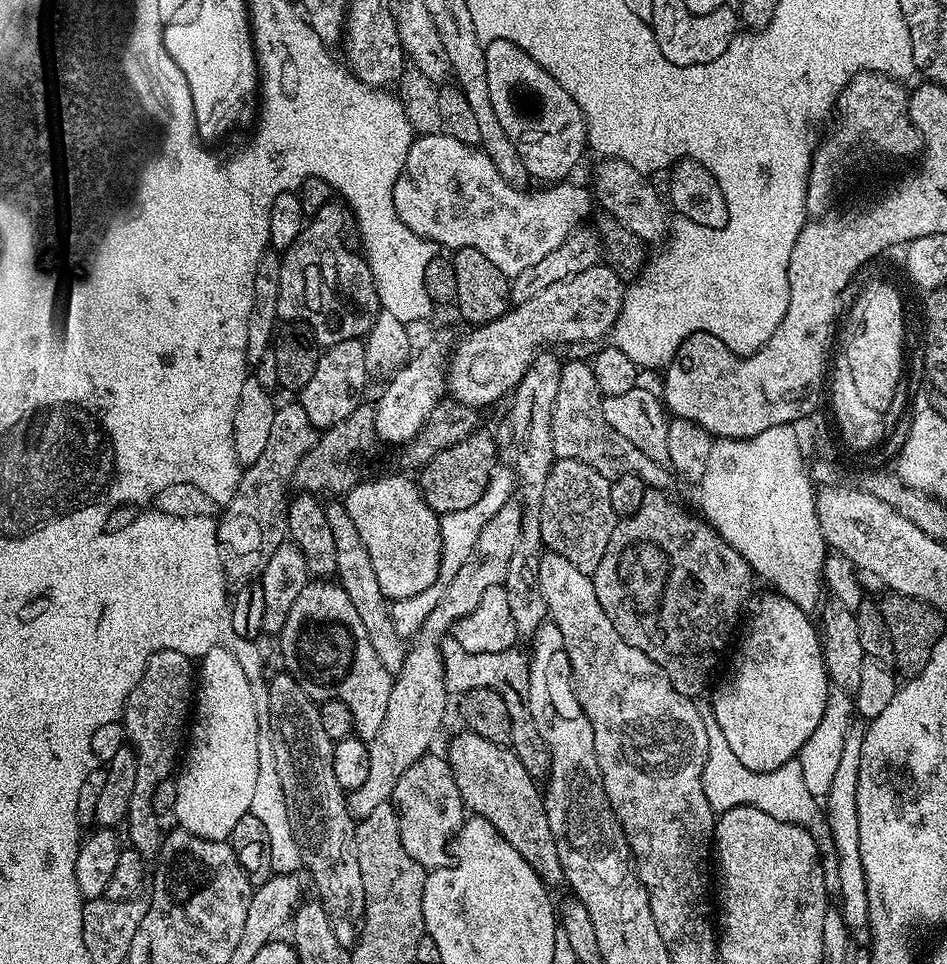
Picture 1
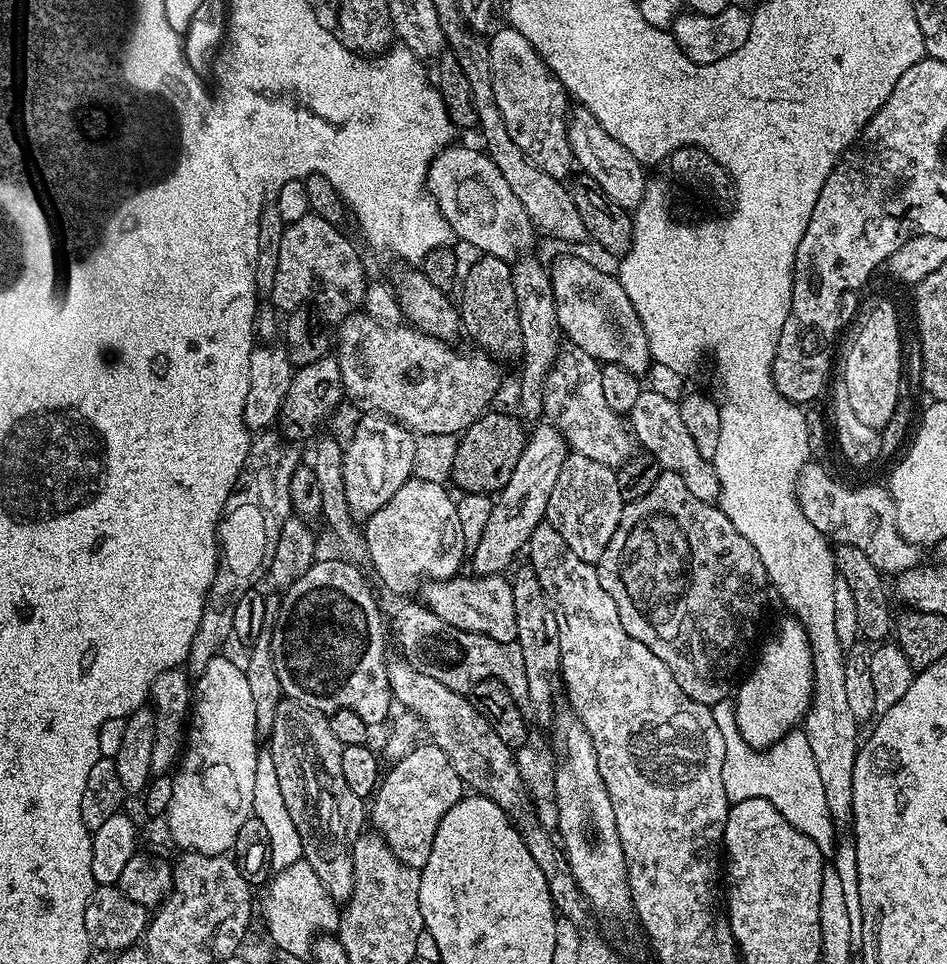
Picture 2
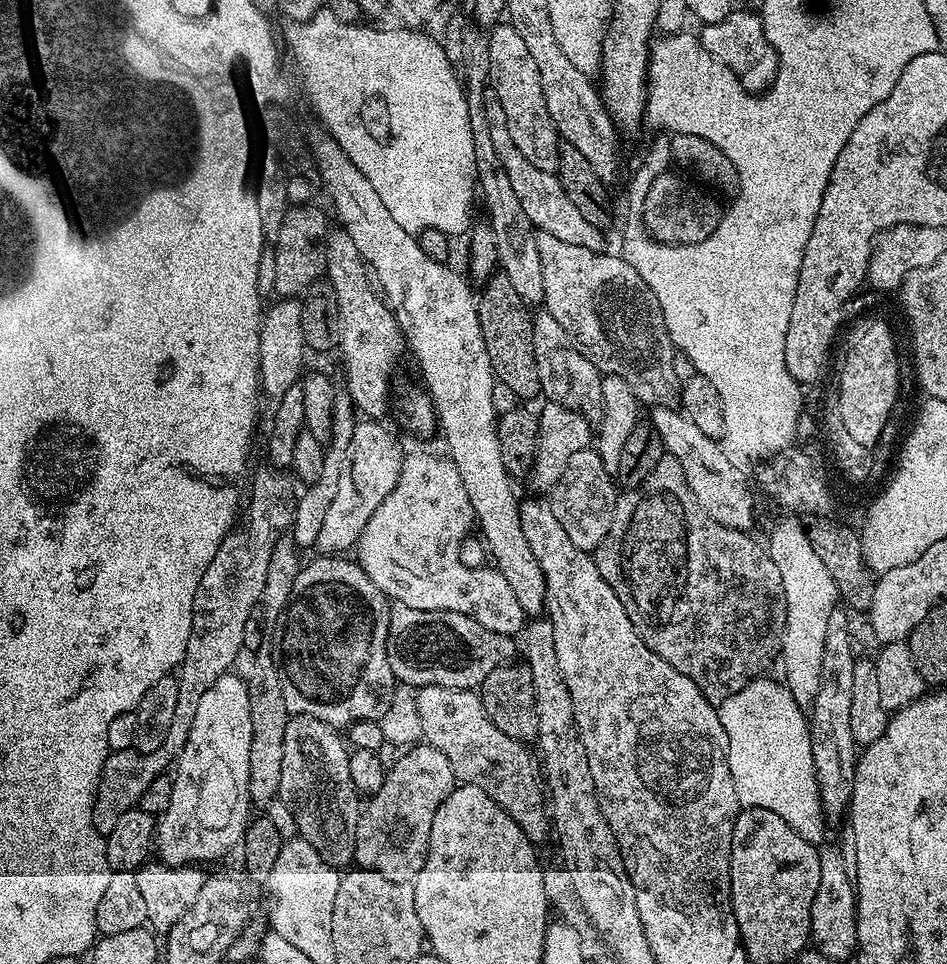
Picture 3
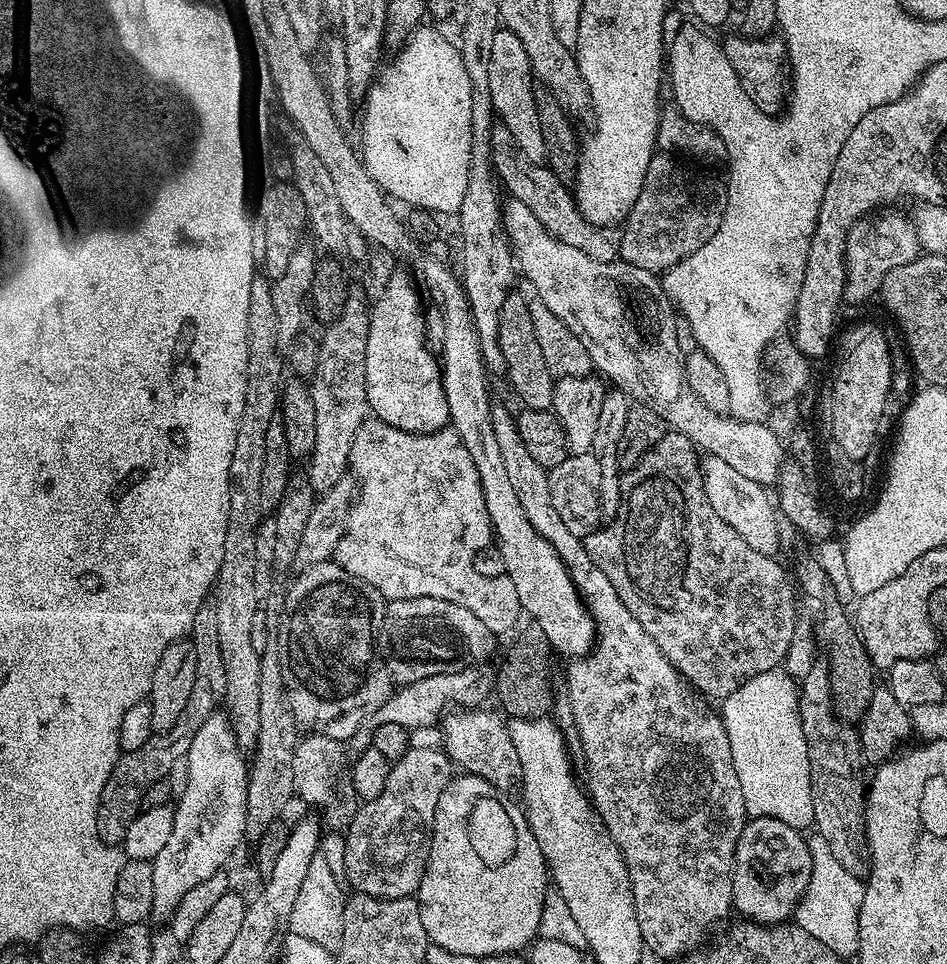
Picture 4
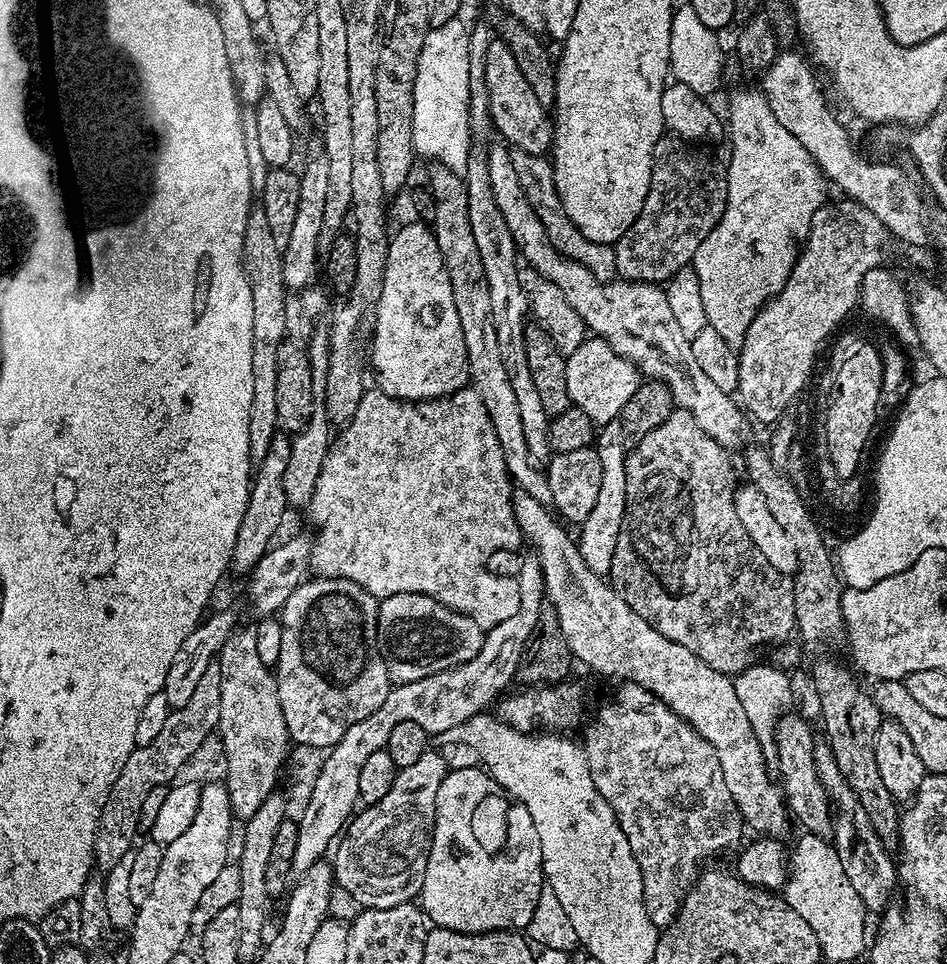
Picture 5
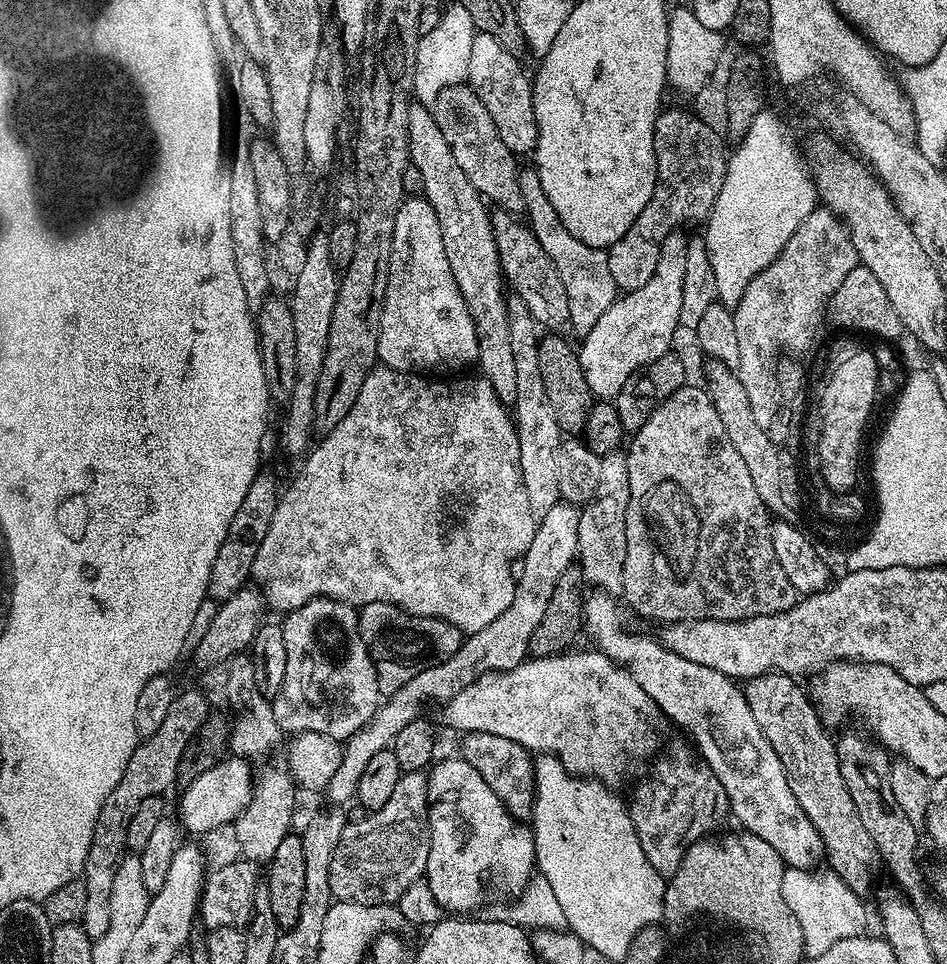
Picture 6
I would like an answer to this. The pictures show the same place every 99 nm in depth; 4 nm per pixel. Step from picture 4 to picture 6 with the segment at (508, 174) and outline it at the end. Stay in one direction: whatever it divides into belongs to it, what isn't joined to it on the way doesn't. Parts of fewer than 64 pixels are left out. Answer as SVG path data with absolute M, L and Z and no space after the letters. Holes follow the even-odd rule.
M535 167L520 168L520 189L526 223L531 228L534 238L542 242L542 250L550 254L554 266L560 271L562 286L566 286L566 298L570 302L571 327L576 327L580 334L588 333L598 322L598 318L602 318L602 314L606 314L606 310L610 310L610 306L618 299L618 289L614 277L610 274L607 251L566 230L564 223L558 218L558 210L550 206L550 198L546 198L546 190L542 190L542 182Z

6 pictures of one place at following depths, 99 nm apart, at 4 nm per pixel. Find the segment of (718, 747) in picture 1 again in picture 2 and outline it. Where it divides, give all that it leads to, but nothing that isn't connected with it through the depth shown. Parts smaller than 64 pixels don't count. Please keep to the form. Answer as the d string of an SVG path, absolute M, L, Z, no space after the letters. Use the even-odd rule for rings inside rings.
M793 730L792 740L782 737L778 743L763 750L754 750L745 740L732 740L728 732L722 733L726 744L726 758L722 762L722 786L729 801L735 802L746 798L762 798L769 808L776 808L778 814L790 826L794 826L806 838L818 846L826 858L831 857L836 848L834 822L827 810L826 793L810 745L803 731Z

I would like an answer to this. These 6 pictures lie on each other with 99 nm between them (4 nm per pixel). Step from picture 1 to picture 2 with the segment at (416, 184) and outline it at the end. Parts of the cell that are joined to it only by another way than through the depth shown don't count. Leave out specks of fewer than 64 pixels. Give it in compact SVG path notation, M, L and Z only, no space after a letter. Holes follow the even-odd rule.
M449 146L438 152L428 167L429 192L436 199L440 212L450 222L455 239L465 240L480 254L497 256L509 262L525 253L532 244L534 225L522 202L514 198L514 190L506 186L502 170L494 166L487 151L476 148Z

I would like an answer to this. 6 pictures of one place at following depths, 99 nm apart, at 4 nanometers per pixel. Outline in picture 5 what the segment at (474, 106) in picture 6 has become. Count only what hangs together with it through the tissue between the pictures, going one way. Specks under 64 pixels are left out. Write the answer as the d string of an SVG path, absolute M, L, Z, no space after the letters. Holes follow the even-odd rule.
M496 142L492 149L487 149L486 159L494 202L498 202L498 210L502 210L502 219L514 238L519 259L562 290L566 302L574 306L585 329L593 337L605 340L619 356L635 364L649 381L664 385L673 405L689 412L694 422L698 422L714 442L729 450L743 449L749 424L746 413L729 393L718 390L718 386L710 382L698 366L692 341L682 334L674 319L665 289L658 284L643 284L637 280L598 280L584 266L554 250L546 238L546 230L542 230L542 222L538 222L538 214L530 210L526 194L522 194L522 185L514 175L508 153L509 149L503 143Z

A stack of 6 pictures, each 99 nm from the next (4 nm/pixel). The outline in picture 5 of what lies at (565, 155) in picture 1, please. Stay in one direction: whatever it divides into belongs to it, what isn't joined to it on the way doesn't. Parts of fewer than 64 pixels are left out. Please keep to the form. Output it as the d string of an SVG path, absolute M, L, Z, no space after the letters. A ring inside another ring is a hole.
M499 38L488 41L488 49L484 55L484 81L490 98L490 124L493 129L496 127L500 131L499 139L512 148L526 150L526 154L544 156L552 146L552 120L538 102L534 90L530 90L530 82L526 82L522 70L518 70L514 54L510 54L508 45Z

